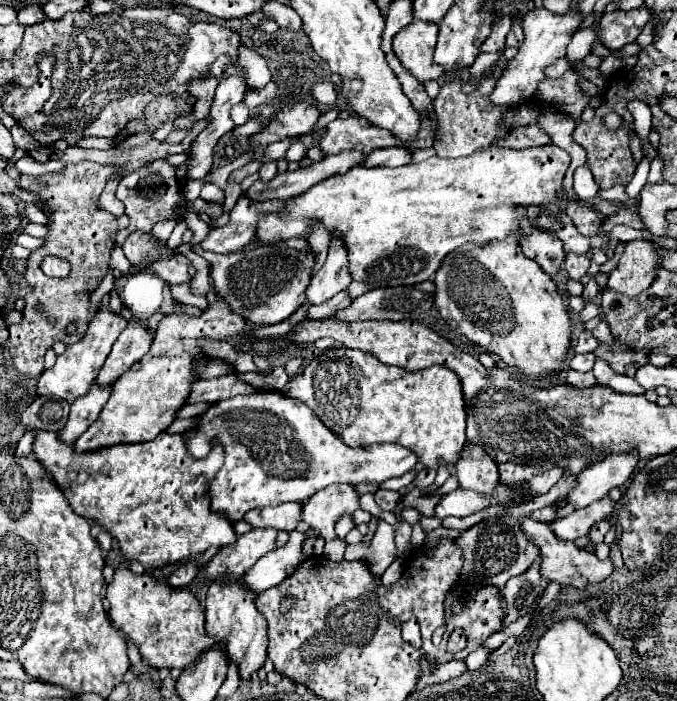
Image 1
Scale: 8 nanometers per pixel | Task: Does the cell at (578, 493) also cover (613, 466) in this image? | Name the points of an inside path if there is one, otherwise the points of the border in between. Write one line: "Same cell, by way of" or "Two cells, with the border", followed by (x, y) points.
Same cell, by way of (587, 497)

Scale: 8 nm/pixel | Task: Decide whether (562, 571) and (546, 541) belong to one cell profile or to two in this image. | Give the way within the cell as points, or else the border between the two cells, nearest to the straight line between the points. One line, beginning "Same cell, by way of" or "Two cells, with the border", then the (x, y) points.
Same cell, by way of (561, 551)

